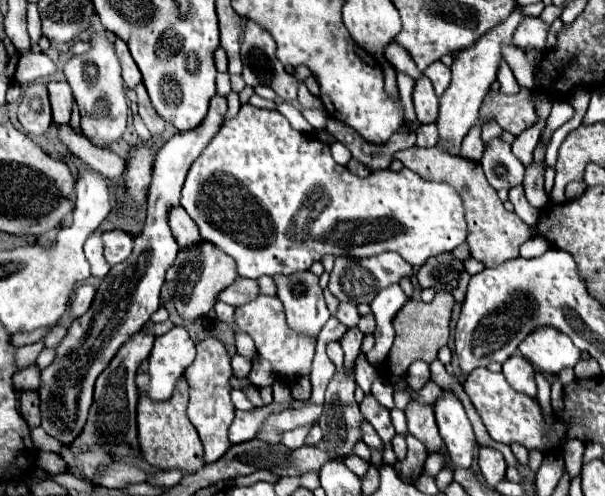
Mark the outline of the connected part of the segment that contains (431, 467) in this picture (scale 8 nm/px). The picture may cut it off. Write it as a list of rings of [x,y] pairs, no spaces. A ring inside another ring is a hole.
[[[430,454],[424,464],[423,473],[428,476],[436,476],[443,468],[444,458],[440,454]]]

